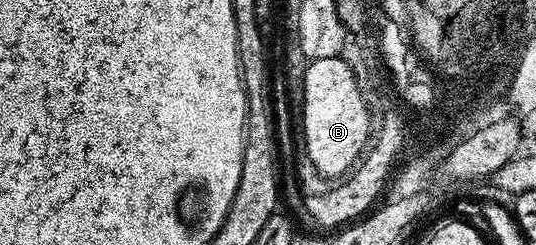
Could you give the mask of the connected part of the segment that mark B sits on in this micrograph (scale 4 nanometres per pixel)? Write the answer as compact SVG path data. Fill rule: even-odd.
M342 56L308 61L304 76L303 116L310 160L327 179L335 180L346 175L360 161L371 128L367 105L357 88L357 80Z

